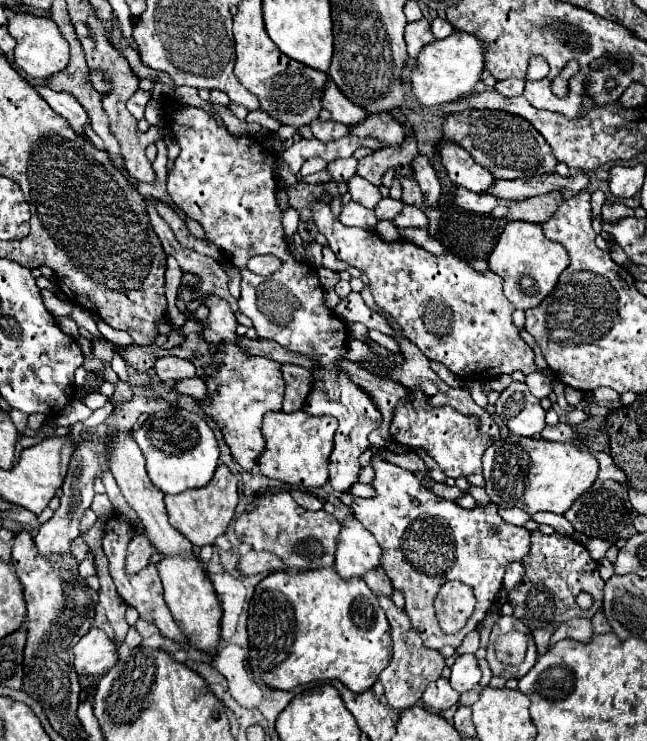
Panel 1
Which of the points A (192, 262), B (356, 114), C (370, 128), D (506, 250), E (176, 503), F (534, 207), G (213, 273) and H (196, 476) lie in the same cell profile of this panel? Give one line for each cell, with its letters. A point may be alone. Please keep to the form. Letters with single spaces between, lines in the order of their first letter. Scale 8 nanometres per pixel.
A G
B
C
D
E
F
H

